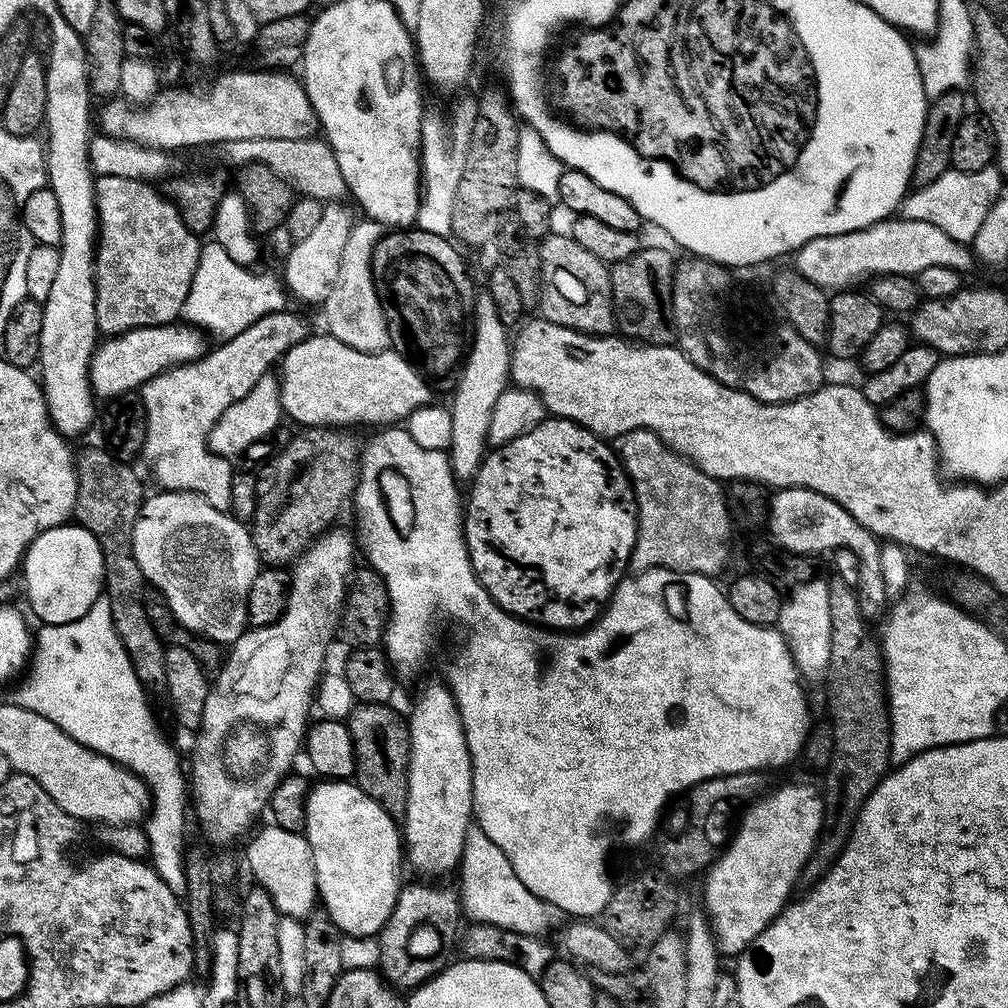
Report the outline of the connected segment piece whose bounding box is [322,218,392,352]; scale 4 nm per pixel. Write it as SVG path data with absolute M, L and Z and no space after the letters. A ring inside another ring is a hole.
M364 218L361 221L361 224L360 221L353 223L349 231L346 244L342 247L337 278L322 303L324 320L328 323L326 332L327 335L338 338L338 342L346 342L346 346L354 350L386 352L389 351L392 339L380 305L381 299L376 295L370 275L370 253L380 241L382 228L375 220Z

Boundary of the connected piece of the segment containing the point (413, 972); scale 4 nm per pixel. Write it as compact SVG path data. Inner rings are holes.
M436 882L420 883L424 884L405 883L401 887L394 910L378 934L378 971L396 990L418 988L445 967L443 948L457 939L456 923L462 920L461 898L455 887L439 888Z

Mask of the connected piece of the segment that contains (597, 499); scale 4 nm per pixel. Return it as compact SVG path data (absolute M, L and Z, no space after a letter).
M545 418L536 428L521 433L500 447L493 447L480 461L480 468L472 477L470 487L472 493L469 496L467 493L466 511L463 513L464 541L468 543L468 557L474 574L479 578L480 585L490 594L492 601L511 616L539 622L548 630L583 630L595 624L600 613L608 607L608 601L611 600L616 585L625 579L629 571L636 541L636 496L632 493L632 484L613 445L572 420Z

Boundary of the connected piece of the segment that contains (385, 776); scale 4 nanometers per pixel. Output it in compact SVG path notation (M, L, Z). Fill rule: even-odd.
M357 703L346 723L356 755L354 783L374 802L378 802L393 818L404 815L404 801L408 795L408 722L403 715L396 716L391 703Z

